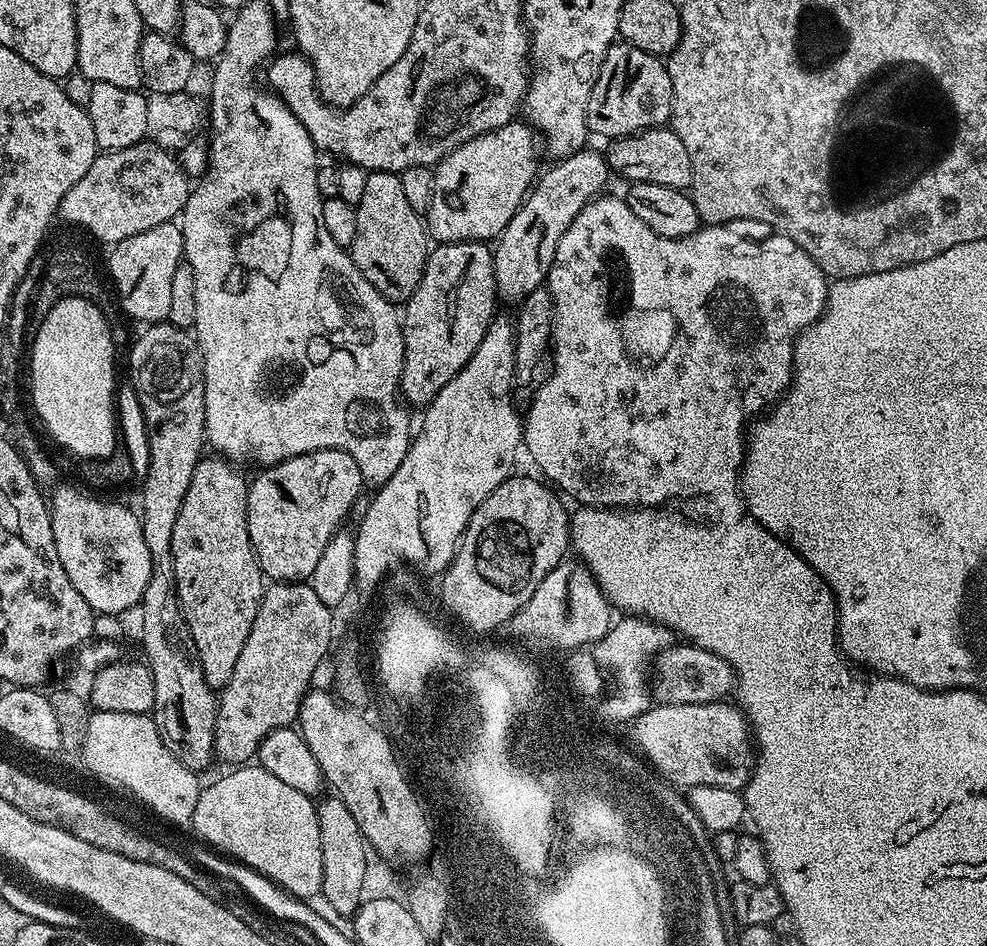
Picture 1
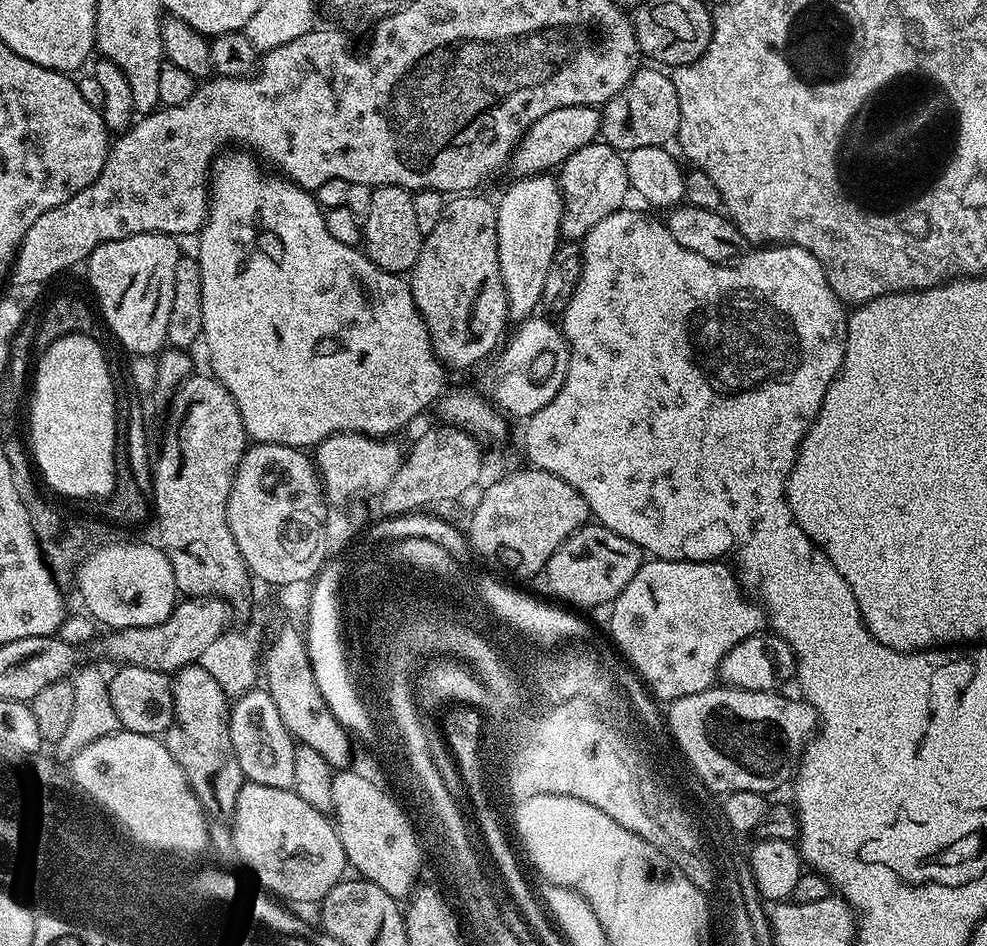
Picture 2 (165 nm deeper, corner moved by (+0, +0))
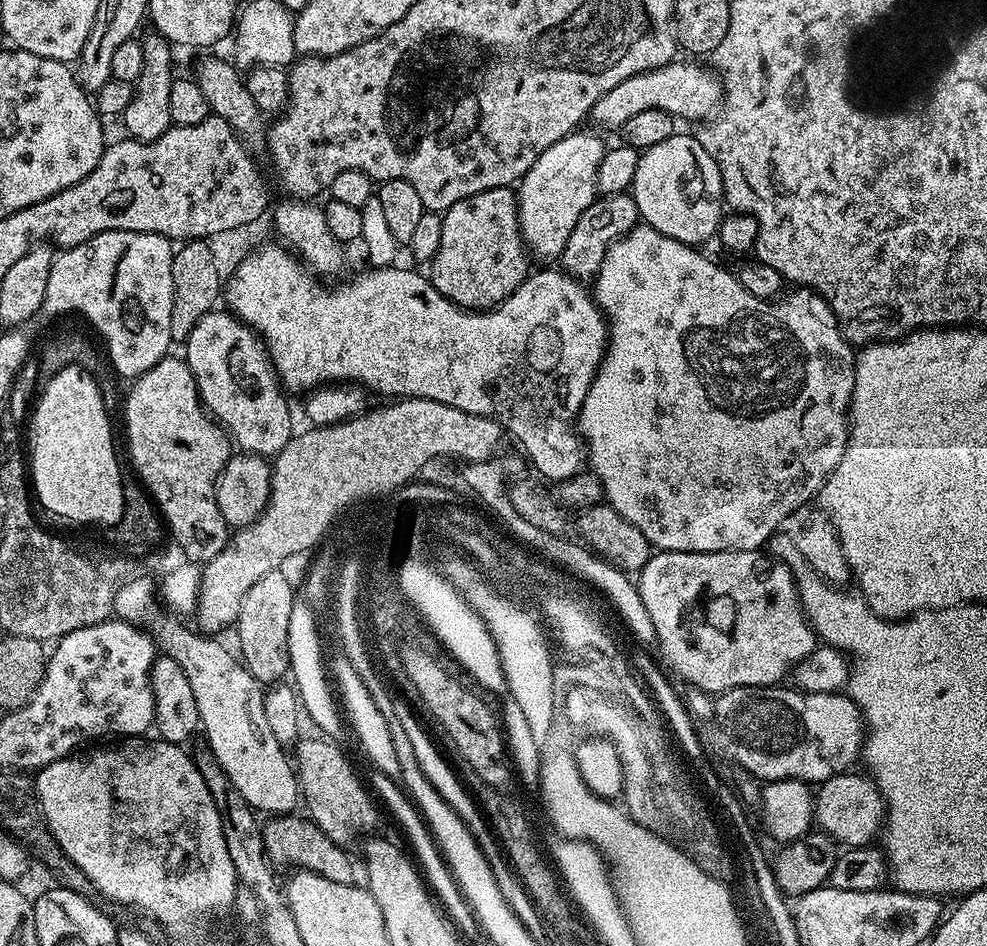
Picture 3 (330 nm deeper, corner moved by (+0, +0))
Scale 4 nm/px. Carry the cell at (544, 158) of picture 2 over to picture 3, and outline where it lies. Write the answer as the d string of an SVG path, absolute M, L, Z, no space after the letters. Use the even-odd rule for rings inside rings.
M673 62L655 68L653 72L643 72L637 76L626 78L614 90L606 90L598 102L594 102L590 113L595 127L600 130L604 128L623 129L634 114L642 114L642 110L662 110L667 116L684 120L700 120L704 122L709 119L721 107L722 104L722 81L711 67L703 68L703 63L680 64ZM713 111L713 112L712 112ZM712 112L712 113L711 113ZM681 116L681 117L680 117Z

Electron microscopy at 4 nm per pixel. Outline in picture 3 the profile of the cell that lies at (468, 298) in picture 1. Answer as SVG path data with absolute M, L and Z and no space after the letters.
M511 187L482 190L482 194L470 194L462 202L454 202L442 214L442 239L438 242L438 254L430 262L432 284L450 302L469 310L487 310L501 304L530 274L530 253L524 247L520 223L516 213L516 193Z

